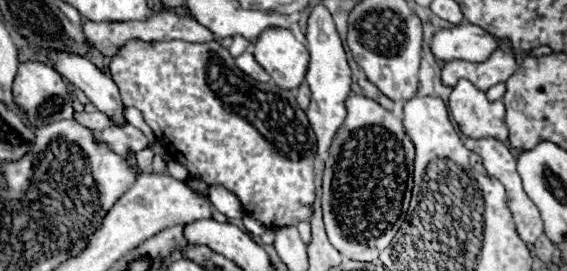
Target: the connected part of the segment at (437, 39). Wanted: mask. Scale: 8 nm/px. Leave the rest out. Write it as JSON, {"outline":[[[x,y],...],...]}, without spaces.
{"outline":[[[472,23],[442,29],[432,39],[432,53],[440,61],[462,59],[470,63],[484,63],[498,47],[500,45],[494,35],[488,35],[488,31]]]}

